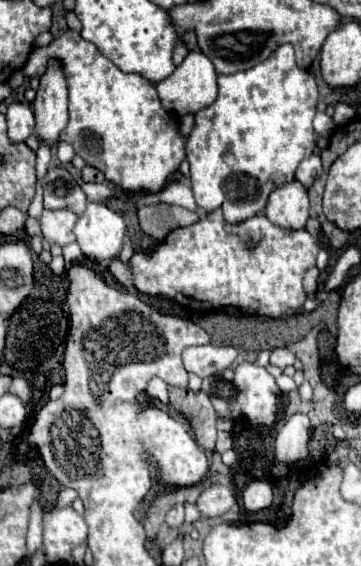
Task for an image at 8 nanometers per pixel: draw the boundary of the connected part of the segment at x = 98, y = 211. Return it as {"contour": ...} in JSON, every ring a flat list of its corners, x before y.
{"contour":[[87,203,85,213,79,217,73,229,81,251,93,259,113,259,119,255,123,237,125,237,125,223,123,217,111,211,103,203]]}

